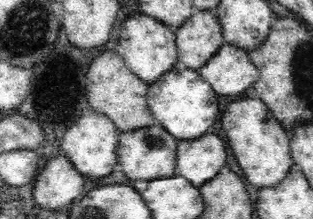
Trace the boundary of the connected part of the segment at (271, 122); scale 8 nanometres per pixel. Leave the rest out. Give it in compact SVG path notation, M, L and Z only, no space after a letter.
M238 99L232 101L222 113L222 129L228 137L230 147L234 149L234 157L242 168L242 173L250 185L256 189L270 187L279 183L287 172L295 165L291 157L290 133L282 128L260 99Z

